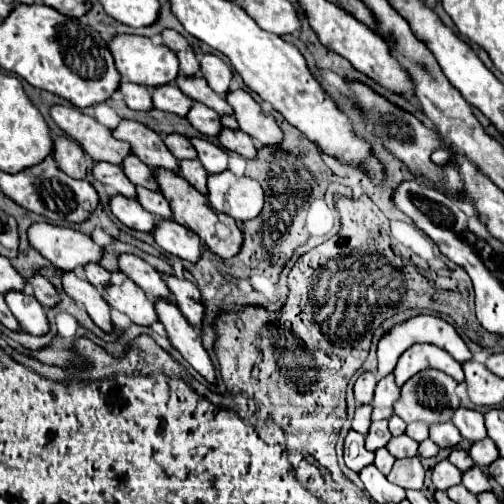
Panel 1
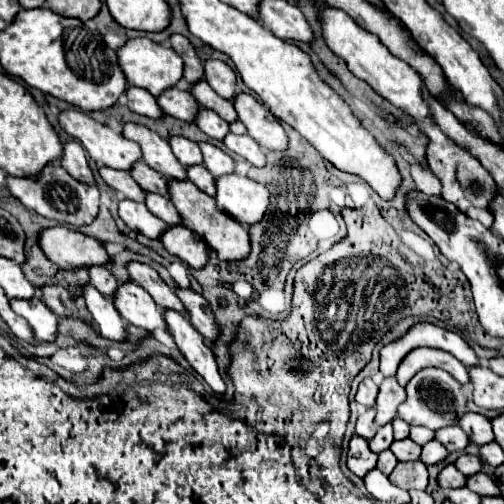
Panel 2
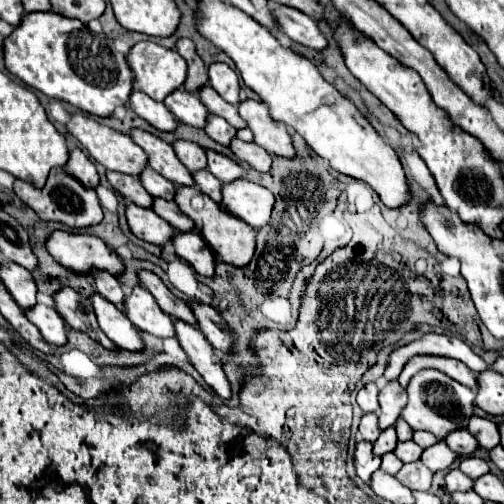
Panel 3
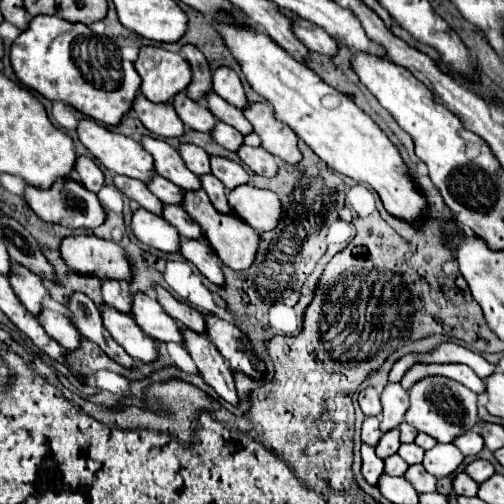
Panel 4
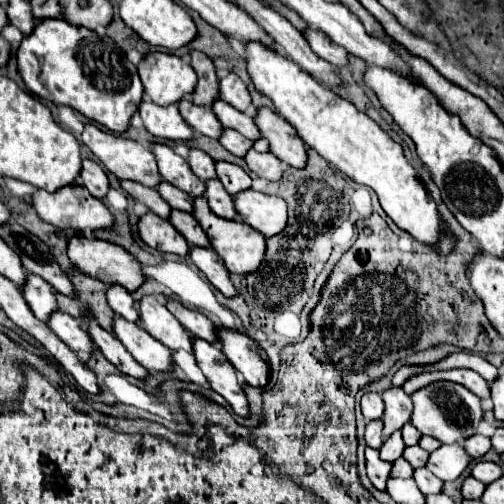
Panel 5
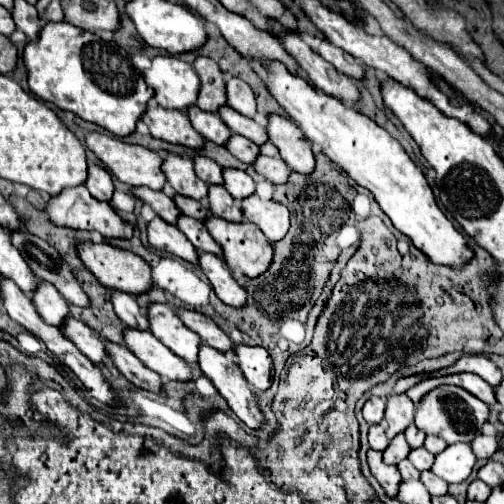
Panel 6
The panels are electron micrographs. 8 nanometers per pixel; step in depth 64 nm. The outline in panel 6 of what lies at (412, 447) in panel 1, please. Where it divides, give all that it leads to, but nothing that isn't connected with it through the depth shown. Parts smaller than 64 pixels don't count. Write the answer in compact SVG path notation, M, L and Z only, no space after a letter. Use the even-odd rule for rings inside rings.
M416 448L410 452L408 460L418 468L418 470L430 470L434 464L434 454L430 454L426 448Z

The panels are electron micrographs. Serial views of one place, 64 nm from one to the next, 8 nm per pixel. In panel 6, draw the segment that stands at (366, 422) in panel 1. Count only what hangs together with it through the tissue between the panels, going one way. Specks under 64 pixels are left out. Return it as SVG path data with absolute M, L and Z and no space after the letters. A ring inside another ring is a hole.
M382 422L382 424L370 426L368 440L370 440L370 448L372 448L372 450L384 452L384 448L388 448L388 444L390 444L390 440L386 438L386 424Z

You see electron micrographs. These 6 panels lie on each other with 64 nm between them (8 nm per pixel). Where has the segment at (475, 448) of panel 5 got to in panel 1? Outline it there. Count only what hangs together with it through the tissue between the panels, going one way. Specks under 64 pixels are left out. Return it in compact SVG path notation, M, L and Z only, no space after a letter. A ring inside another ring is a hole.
M444 422L444 424L432 424L430 426L430 438L440 446L440 448L456 448L462 438L458 428L452 422Z

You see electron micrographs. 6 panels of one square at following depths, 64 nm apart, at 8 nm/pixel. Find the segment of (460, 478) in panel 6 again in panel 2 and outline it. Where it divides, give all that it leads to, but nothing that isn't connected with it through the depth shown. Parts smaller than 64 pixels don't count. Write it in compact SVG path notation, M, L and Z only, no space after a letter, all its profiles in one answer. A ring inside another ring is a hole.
M432 440L432 442L428 442L428 444L422 448L420 460L422 460L426 466L434 466L434 464L438 464L438 462L444 462L444 458L446 458L448 454L450 454L450 452L448 452L438 440Z

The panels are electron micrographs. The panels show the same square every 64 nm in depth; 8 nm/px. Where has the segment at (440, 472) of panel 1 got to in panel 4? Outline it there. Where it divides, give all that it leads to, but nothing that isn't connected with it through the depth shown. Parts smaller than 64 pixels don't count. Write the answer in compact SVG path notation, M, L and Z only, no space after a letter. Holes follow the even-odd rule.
M460 472L454 478L454 490L460 496L476 496L478 494L478 484L466 472Z

